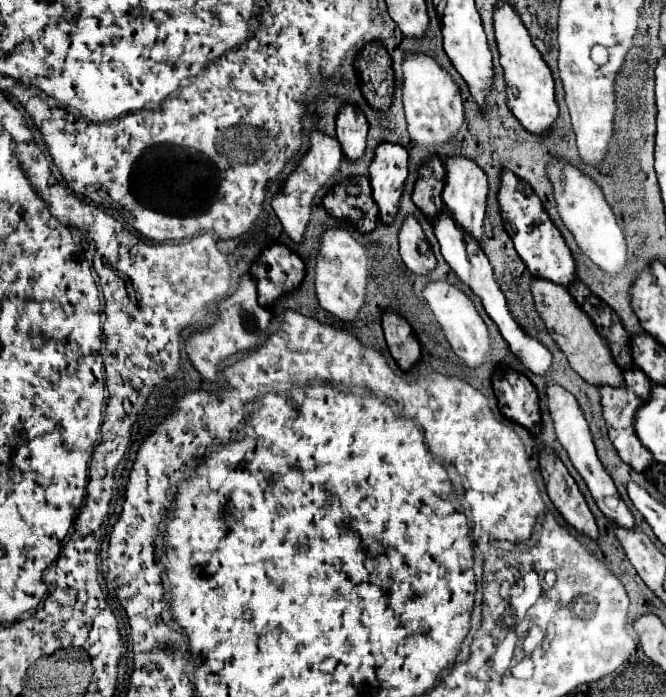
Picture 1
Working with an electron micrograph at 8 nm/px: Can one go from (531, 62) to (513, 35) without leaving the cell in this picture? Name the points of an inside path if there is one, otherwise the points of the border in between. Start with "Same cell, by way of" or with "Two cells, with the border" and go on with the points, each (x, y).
Same cell, by way of (523, 48)

